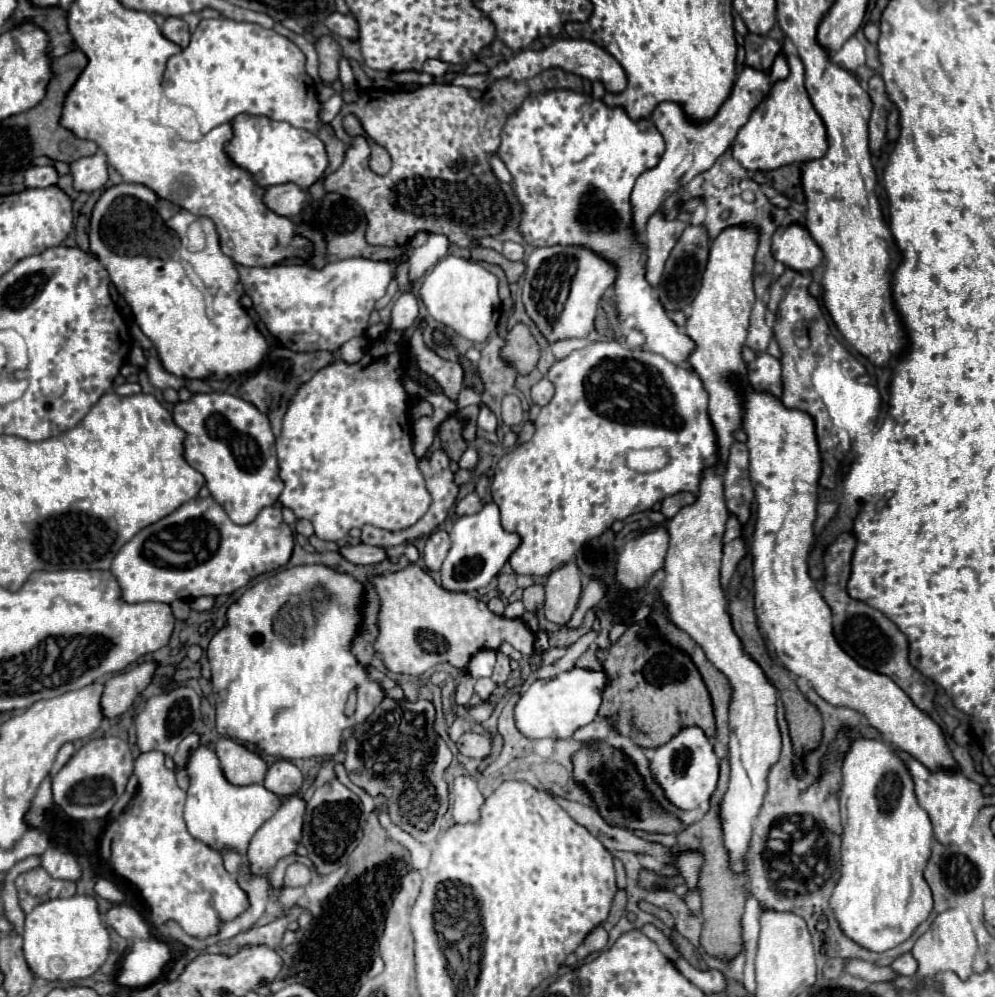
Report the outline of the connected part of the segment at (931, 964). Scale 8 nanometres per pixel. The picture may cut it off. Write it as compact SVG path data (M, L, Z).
M945 910L933 920L931 928L913 946L913 956L919 962L919 970L917 970L915 978L919 978L919 976L935 976L935 972L951 970L961 980L965 980L973 972L975 952L977 952L977 940L975 940L973 926L971 926L969 918L965 916L965 912L961 912L961 910Z

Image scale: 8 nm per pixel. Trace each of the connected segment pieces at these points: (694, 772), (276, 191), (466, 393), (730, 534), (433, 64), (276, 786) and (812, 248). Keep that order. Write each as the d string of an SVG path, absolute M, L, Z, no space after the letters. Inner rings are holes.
M687 726L681 728L667 744L655 748L655 756L651 760L651 772L655 780L663 786L665 796L683 810L693 810L701 802L709 800L711 794L717 788L719 778L719 764L713 750L713 742L705 736L705 732L699 726Z
M279 184L279 186L271 186L265 190L263 194L263 202L269 210L273 210L279 216L291 218L295 214L301 212L303 202L307 198L307 192L303 192L299 186L295 184Z
M463 388L457 396L457 408L465 408L469 404L479 404L479 394L473 388Z
M731 516L731 522L727 522L727 530L725 530L723 542L731 542L731 540L735 540L739 536L741 536L741 522L735 516Z
M427 60L427 64L423 64L423 72L427 72L427 74L431 74L431 76L435 76L435 78L441 78L441 76L445 76L447 74L447 64L443 64L443 62L439 62L439 60Z
M277 760L273 766L269 766L263 782L263 786L273 794L277 794L279 798L297 794L301 790L301 784L303 784L303 774L289 760Z
M799 224L779 228L773 234L771 252L775 260L783 262L787 268L797 272L809 272L817 268L823 260L821 248L815 244L811 234Z

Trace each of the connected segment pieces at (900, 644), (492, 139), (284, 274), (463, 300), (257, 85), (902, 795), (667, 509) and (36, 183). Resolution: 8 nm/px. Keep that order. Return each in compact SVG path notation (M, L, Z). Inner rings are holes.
M841 534L823 554L823 562L825 562L825 586L823 588L825 590L821 594L833 612L835 640L859 666L889 676L911 698L911 702L919 710L931 712L933 710L933 684L931 680L923 678L921 672L911 668L907 660L907 636L903 636L899 628L895 628L895 624L891 624L891 620L883 616L883 612L847 594L847 580L851 574L853 550L855 550L855 536Z
M551 70L527 82L503 78L487 88L483 100L471 98L467 88L443 84L393 94L367 90L357 102L343 104L331 122L337 138L347 144L347 152L341 168L323 180L323 188L325 192L337 192L355 200L365 210L365 240L373 246L401 246L419 230L447 232L451 244L457 246L469 246L475 238L495 236L505 226L507 202L485 154L497 152L501 128L521 100L529 92L543 88L581 90L583 82L579 76L563 70ZM349 112L355 114L363 122L365 132L391 154L393 166L385 176L377 176L369 168L369 144L365 148L363 138L349 136L341 128L341 120Z
M363 258L329 262L321 270L289 264L277 264L271 268L235 266L243 290L251 296L253 308L269 334L295 352L337 352L353 336L365 334L375 302L385 294L395 276L395 264Z
M445 256L435 264L433 270L423 276L419 294L429 314L437 322L453 328L459 336L471 342L485 342L487 336L497 328L497 320L501 314L501 300L497 296L497 276L477 262L457 256Z
M221 16L217 20L201 20L197 30L191 34L191 44L181 54L169 58L163 90L171 102L189 106L197 114L203 134L223 122L231 122L231 116L237 116L239 112L247 112L251 116L271 116L271 120L283 120L295 128L315 132L319 126L321 103L317 100L316 83L305 72L305 63L305 54L275 30Z
M855 738L849 754L843 760L843 786L839 792L839 808L843 822L843 842L841 842L841 878L835 884L829 908L839 922L839 928L855 944L871 950L885 952L903 944L915 928L927 920L933 910L933 896L923 870L931 856L933 826L923 808L919 808L907 776L905 764L895 756L895 752L881 740Z
M675 494L675 496L669 496L661 502L661 512L663 512L663 516L673 518L683 506L693 504L693 502L695 502L693 494Z
M35 166L25 172L25 186L27 188L47 188L57 184L57 170L55 166Z

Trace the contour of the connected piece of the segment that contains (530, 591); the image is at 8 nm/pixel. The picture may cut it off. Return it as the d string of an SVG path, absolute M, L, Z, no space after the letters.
M533 584L533 586L525 588L523 604L525 604L525 610L529 610L529 612L541 610L541 608L543 608L543 586Z

